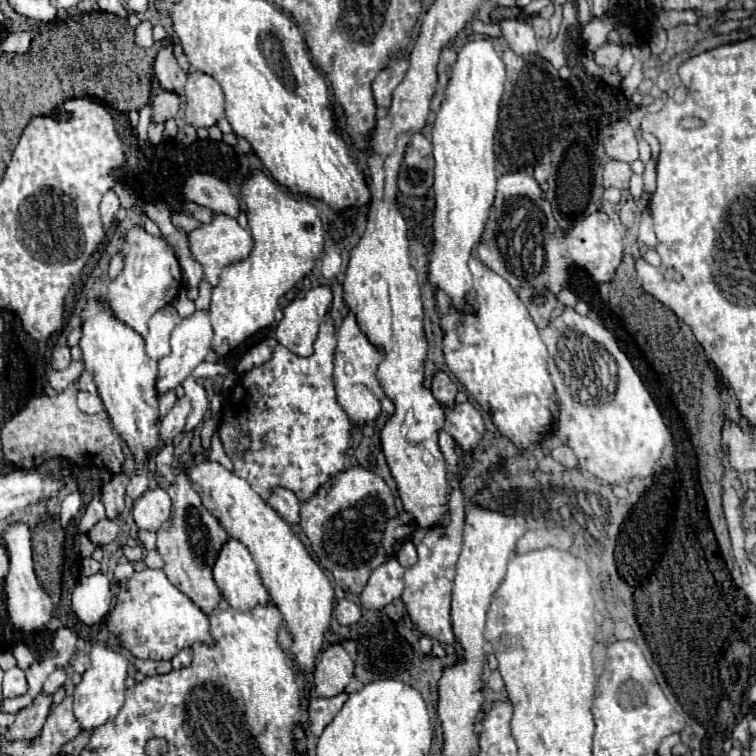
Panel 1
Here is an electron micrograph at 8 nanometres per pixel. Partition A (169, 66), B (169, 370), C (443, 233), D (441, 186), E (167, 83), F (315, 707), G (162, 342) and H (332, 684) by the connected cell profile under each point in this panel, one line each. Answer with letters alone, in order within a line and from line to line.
A E
B
C D
F
G
H

